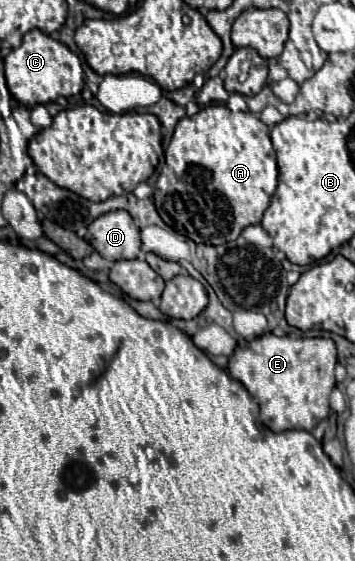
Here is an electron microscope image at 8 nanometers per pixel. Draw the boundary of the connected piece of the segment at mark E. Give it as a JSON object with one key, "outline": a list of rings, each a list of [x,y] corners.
{"outline":[[[264,333],[252,341],[244,341],[236,347],[234,355],[230,357],[228,371],[232,379],[240,381],[252,399],[260,407],[262,424],[270,427],[274,433],[288,431],[288,429],[314,429],[320,421],[324,421],[330,413],[328,397],[336,385],[334,381],[334,367],[337,365],[336,345],[328,337],[300,337],[292,339],[289,335],[276,336],[274,333]]]}

